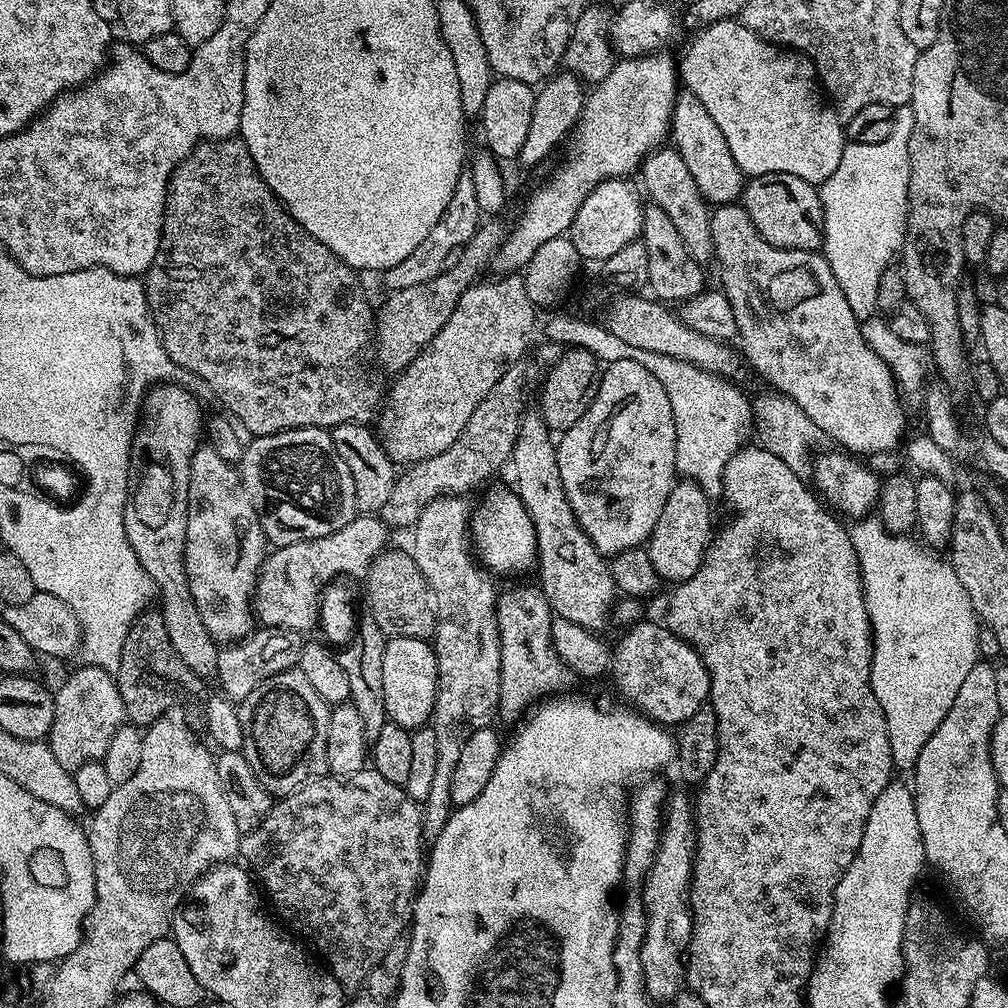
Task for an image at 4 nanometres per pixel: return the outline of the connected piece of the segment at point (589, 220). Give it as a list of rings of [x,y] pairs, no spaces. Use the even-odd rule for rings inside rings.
[[[628,178],[607,180],[594,186],[594,190],[586,194],[586,202],[582,202],[578,214],[574,214],[574,222],[570,229],[570,239],[581,261],[603,262],[606,258],[610,258],[610,254],[622,250],[622,246],[627,246],[629,242],[640,239],[646,204],[638,188],[638,193],[636,193],[632,182]]]

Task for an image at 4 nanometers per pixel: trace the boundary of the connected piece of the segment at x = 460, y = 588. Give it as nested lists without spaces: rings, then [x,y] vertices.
[[[439,496],[418,518],[411,529],[410,551],[418,570],[426,578],[436,599],[438,619],[434,647],[438,662],[438,690],[430,727],[438,738],[438,767],[430,794],[422,801],[425,837],[434,838],[446,826],[454,811],[450,798],[450,778],[466,738],[474,730],[489,727],[500,710],[500,631],[496,617],[497,581],[482,567],[470,543],[473,509],[464,496]]]

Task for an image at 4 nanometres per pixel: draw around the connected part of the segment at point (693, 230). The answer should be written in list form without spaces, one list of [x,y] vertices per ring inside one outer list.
[[[661,146],[644,159],[642,173],[644,172],[644,188],[648,191],[647,199],[657,204],[666,212],[670,222],[674,222],[675,229],[686,242],[686,250],[690,250],[692,257],[702,266],[713,259],[712,235],[710,234],[710,205],[703,194],[694,186],[694,178],[690,178],[690,170],[686,170],[686,162],[682,162],[682,154],[676,152],[675,147]]]

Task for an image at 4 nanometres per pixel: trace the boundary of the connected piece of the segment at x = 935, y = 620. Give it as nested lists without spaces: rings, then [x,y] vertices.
[[[869,514],[853,524],[856,525],[851,525],[848,533],[850,542],[854,542],[854,554],[858,554],[860,573],[864,579],[864,601],[872,623],[874,698],[878,698],[878,706],[882,706],[882,714],[886,718],[893,769],[900,771],[901,768],[911,773],[918,762],[918,754],[922,754],[922,746],[926,746],[930,734],[938,730],[942,718],[946,718],[950,706],[954,706],[954,697],[958,695],[966,674],[970,674],[978,662],[978,634],[982,625],[951,563],[944,561],[943,564],[927,556],[932,554],[925,551],[911,535],[890,534],[875,515]]]

